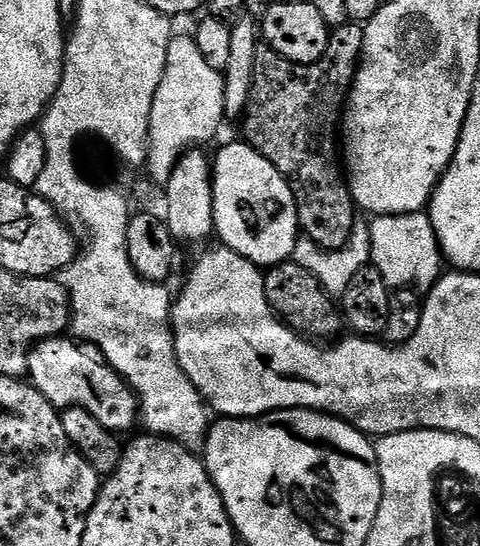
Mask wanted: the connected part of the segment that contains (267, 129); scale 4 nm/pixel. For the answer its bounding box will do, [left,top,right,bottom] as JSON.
[242,21,364,251]

